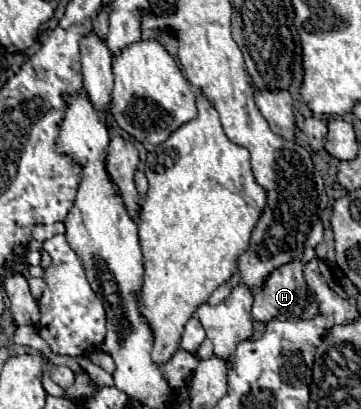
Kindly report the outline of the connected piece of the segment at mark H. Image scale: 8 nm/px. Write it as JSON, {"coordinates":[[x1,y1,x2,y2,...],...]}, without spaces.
{"coordinates":[[291,261,287,265,277,267,275,271,269,273,263,287,253,289,251,293,253,293,253,321,257,323,267,323,273,319,299,321,299,319,311,319,319,315,319,301,305,283,301,261]]}

